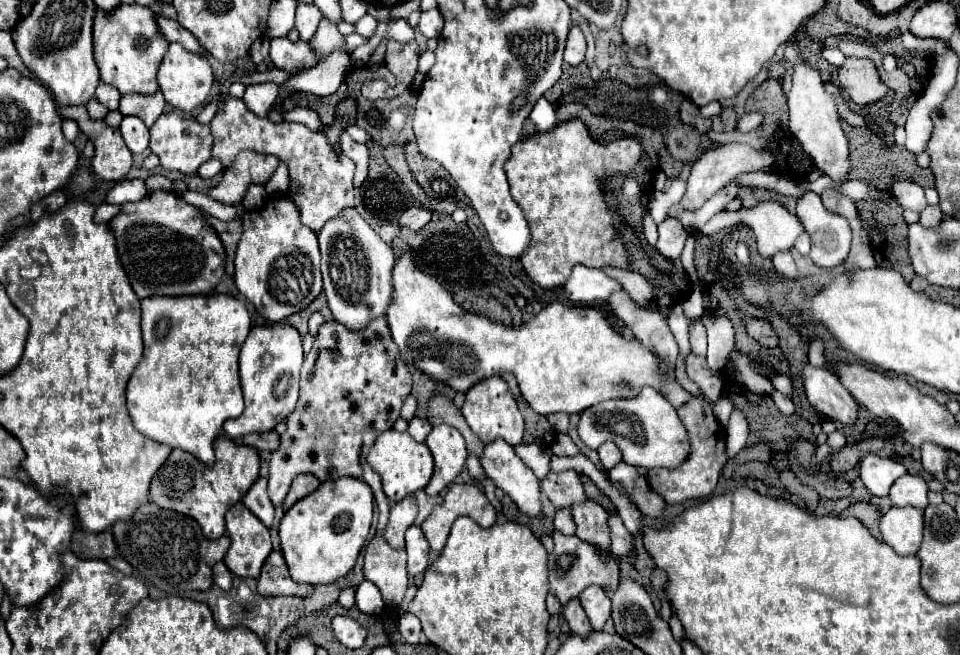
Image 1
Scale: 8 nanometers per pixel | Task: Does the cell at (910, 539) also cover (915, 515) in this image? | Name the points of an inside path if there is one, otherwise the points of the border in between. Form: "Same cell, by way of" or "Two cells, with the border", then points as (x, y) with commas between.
Same cell, by way of (914, 527)

